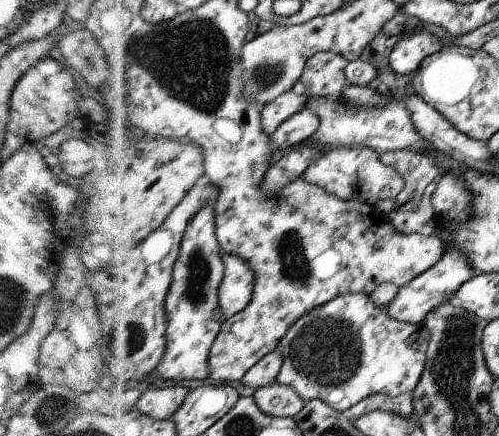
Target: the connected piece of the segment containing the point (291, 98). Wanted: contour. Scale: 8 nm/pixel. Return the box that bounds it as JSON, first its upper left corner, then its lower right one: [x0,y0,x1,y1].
[263,90,309,136]

